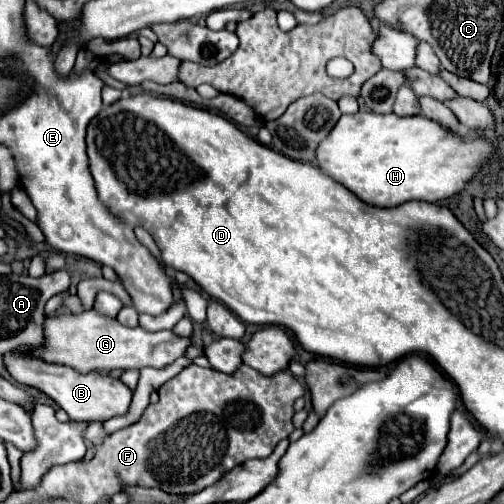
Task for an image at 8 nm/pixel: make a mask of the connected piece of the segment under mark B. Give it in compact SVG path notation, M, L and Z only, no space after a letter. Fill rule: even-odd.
M21 345L19 349L13 349L11 353L3 355L3 365L9 371L9 375L27 387L35 387L49 395L63 411L69 413L71 421L107 421L115 415L123 415L131 405L131 391L119 381L113 379L107 373L101 371L89 371L81 373L77 369L71 369L69 365L59 363L47 363L43 359L33 357L37 351L37 345Z

